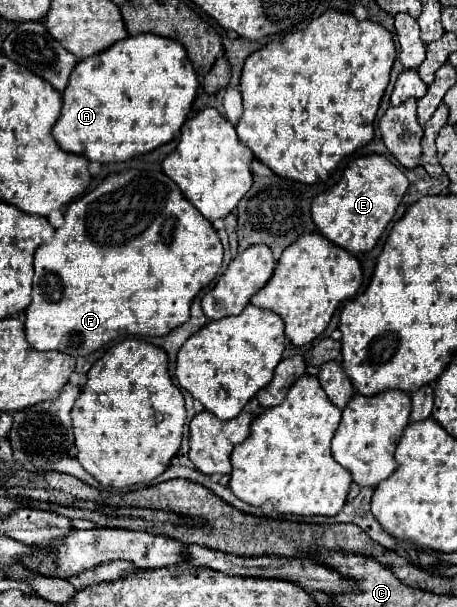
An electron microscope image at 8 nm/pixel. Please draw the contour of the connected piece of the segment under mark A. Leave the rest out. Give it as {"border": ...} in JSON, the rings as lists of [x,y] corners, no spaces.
{"border":[[[143,33],[143,35],[127,37],[127,39],[111,45],[103,53],[97,53],[97,55],[93,55],[89,59],[83,59],[83,61],[79,61],[75,65],[75,71],[71,73],[67,91],[63,91],[63,111],[61,111],[59,121],[53,127],[53,137],[55,137],[55,141],[59,143],[59,147],[63,151],[69,151],[69,153],[75,153],[75,155],[83,155],[85,159],[97,161],[97,163],[117,163],[117,161],[127,161],[127,159],[145,155],[145,153],[157,149],[159,145],[169,143],[175,137],[175,133],[181,129],[181,125],[185,123],[185,119],[187,119],[187,115],[191,111],[191,105],[193,105],[193,99],[195,99],[195,93],[197,93],[197,87],[199,87],[197,73],[195,73],[193,63],[189,61],[189,57],[185,53],[185,47],[181,43],[177,43],[173,39],[165,39],[165,37],[153,35],[153,33]]]}

